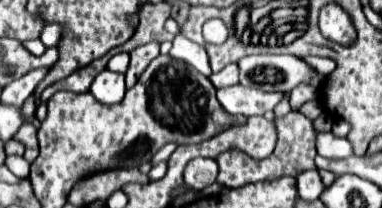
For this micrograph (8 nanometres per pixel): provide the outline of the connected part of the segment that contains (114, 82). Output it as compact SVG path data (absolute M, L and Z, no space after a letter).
M104 69L102 73L96 75L90 93L100 101L100 103L120 103L124 97L126 85L124 85L124 75L122 73L114 73L110 69Z

